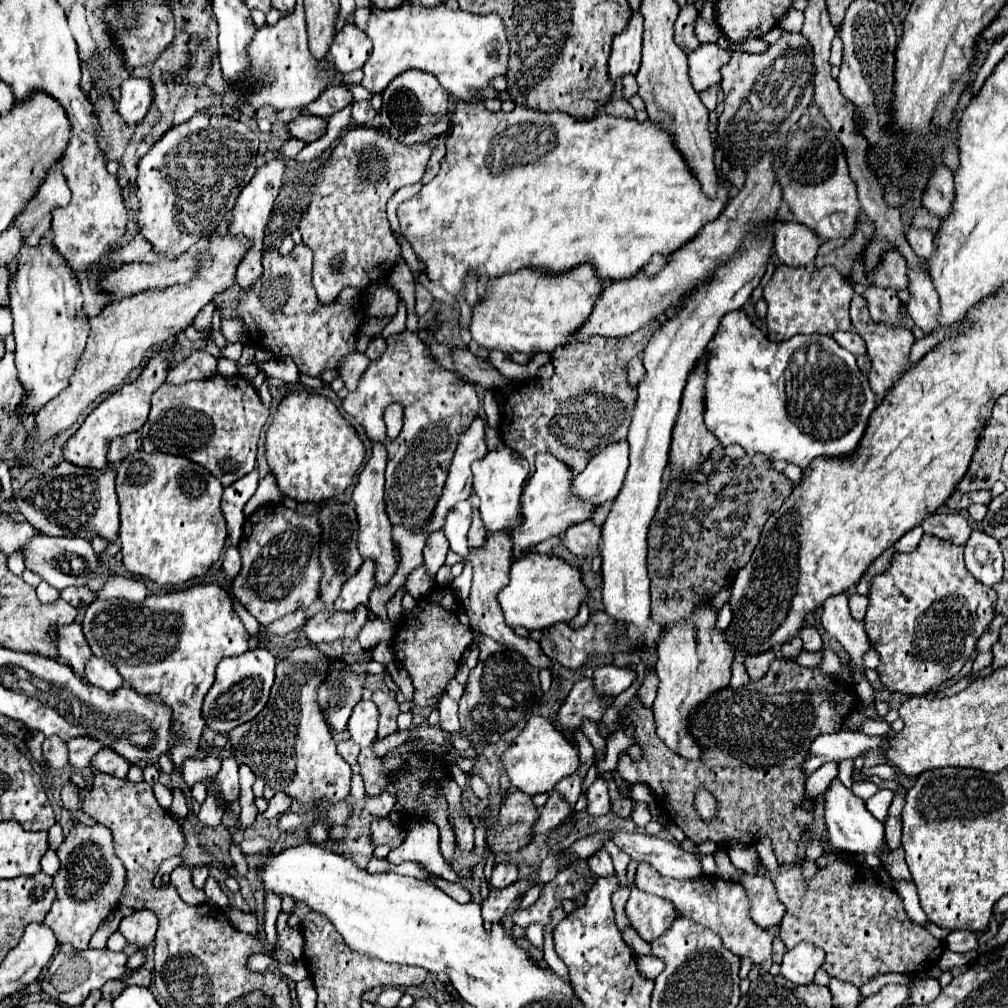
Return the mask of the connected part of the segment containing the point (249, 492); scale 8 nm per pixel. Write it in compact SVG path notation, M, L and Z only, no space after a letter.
M253 470L251 474L247 474L237 484L225 488L225 494L223 494L223 514L225 514L225 520L227 520L229 544L231 546L239 544L241 526L243 526L243 520L245 520L243 518L243 506L255 494L257 482L259 482L259 470Z

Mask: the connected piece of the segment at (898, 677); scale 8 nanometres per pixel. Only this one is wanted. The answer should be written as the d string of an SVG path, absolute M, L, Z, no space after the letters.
M925 534L917 550L909 554L895 554L889 570L873 578L865 616L865 630L871 648L881 656L877 672L885 688L903 694L925 694L929 688L937 688L945 680L955 678L965 662L975 654L979 636L993 620L993 608L995 590L977 582L977 578L973 578L965 568L963 546Z

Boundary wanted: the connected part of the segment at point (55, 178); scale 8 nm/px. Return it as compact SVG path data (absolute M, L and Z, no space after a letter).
M57 166L57 170L55 168L49 170L33 202L21 212L21 216L15 218L15 222L21 226L21 234L27 240L27 244L37 246L41 236L45 236L51 230L53 210L61 206L65 208L69 202L71 202L71 190L65 182L63 170Z

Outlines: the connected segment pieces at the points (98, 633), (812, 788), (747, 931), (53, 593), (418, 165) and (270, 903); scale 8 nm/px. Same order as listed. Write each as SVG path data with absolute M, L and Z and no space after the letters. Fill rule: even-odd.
M219 584L193 586L189 590L169 592L161 596L149 596L143 602L129 602L125 598L111 600L95 600L87 606L83 618L83 632L89 642L89 648L95 656L105 658L117 666L123 680L141 696L149 696L161 700L173 712L173 742L171 742L171 758L175 770L181 770L181 762L187 756L195 756L199 750L199 742L203 736L205 722L201 718L203 696L215 682L215 668L225 656L237 656L247 652L249 634L243 628L243 622L233 612L231 600L227 592Z
M829 762L825 766L821 766L819 770L815 770L809 778L807 778L807 792L811 798L819 798L827 786L831 784L831 780L837 778L837 764Z
M639 862L637 874L635 874L635 888L669 900L675 906L679 916L691 918L693 922L711 928L715 934L723 938L723 946L729 952L733 952L739 958L751 958L753 965L760 966L762 974L769 972L773 964L773 936L751 920L751 914L749 914L751 902L745 888L739 882L727 882L717 878L715 874L705 874L693 880L677 880L677 878L659 874L649 862Z
M41 582L41 584L37 586L37 596L39 596L43 602L51 602L51 600L57 600L57 598L59 598L59 590L53 588L53 586L49 586L47 582Z
M355 128L355 130L349 130L339 140L339 144L331 150L329 158L317 168L317 182L309 188L309 206L301 214L299 232L303 236L303 242L313 250L313 256L315 256L313 286L315 286L321 302L333 302L333 298L347 286L367 288L369 284L381 282L381 278L385 274L387 276L391 274L391 268L397 262L399 244L389 228L389 220L387 220L387 212L385 212L387 200L401 186L415 184L423 178L429 156L435 148L437 148L437 140L431 140L427 144L405 146L405 144L389 138L389 134L385 134L385 132L379 132L373 128ZM339 256L343 256L341 268L331 266L331 262Z
M267 894L267 902L265 902L265 934L269 944L273 946L277 940L277 930L275 930L275 922L277 916L281 912L281 898L273 898L273 894Z

